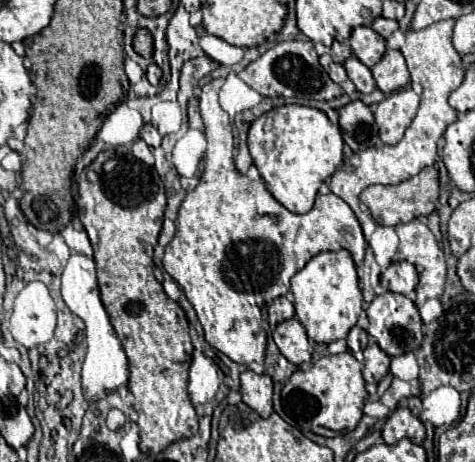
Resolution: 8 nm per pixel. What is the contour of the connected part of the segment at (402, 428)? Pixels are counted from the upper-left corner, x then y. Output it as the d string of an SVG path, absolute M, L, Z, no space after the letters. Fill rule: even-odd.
M397 407L389 413L381 433L387 445L395 445L405 437L411 437L419 445L425 441L425 425L409 411L409 407Z

